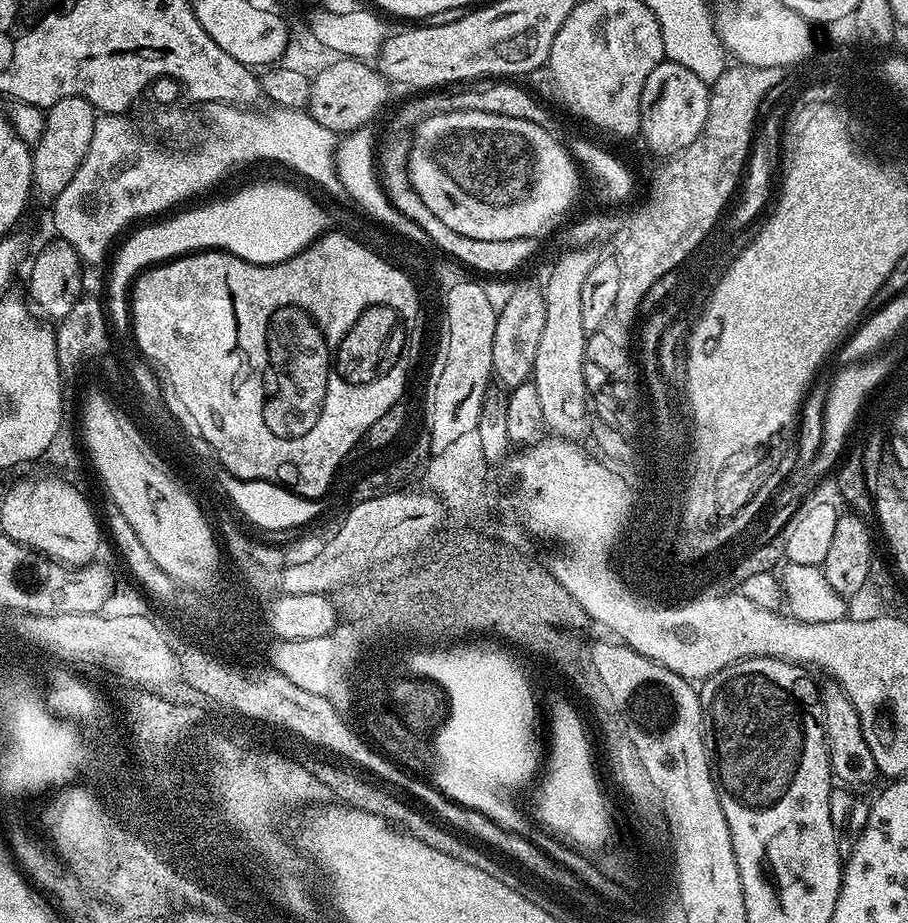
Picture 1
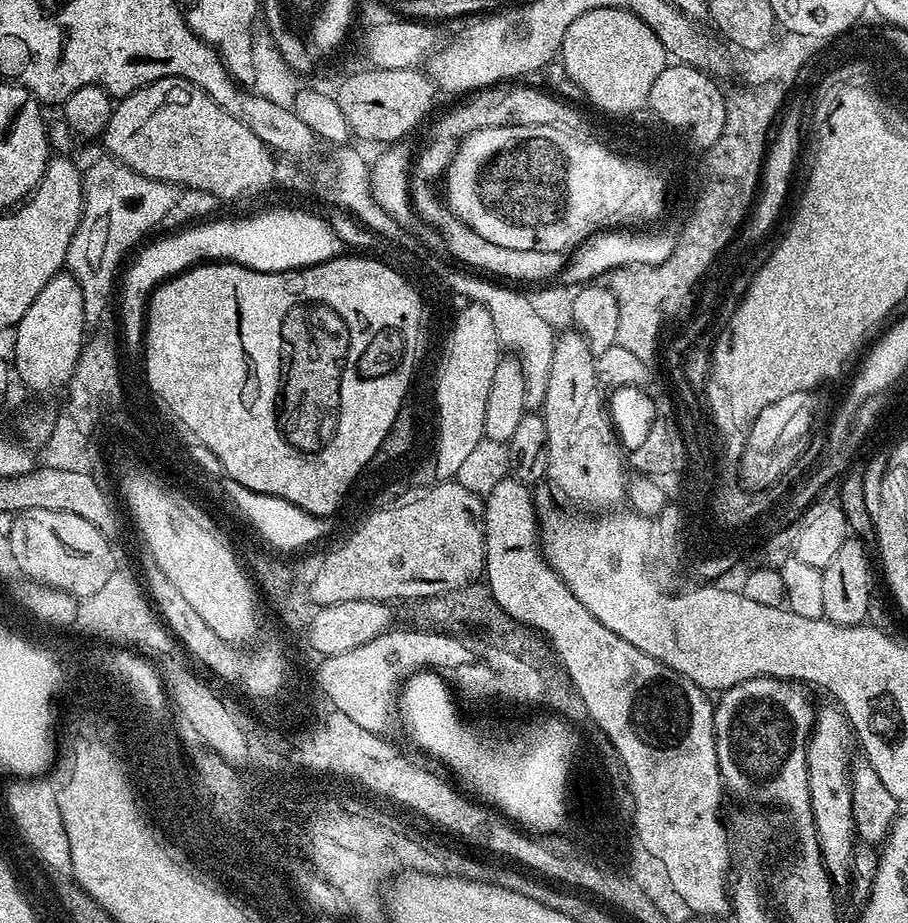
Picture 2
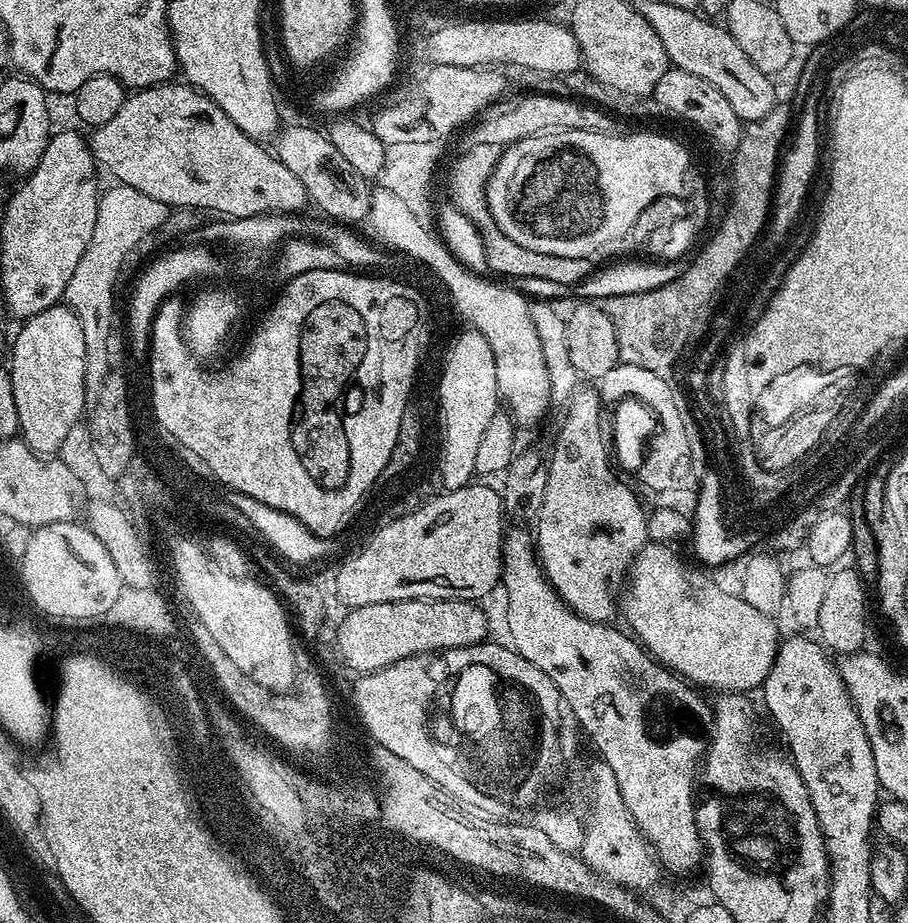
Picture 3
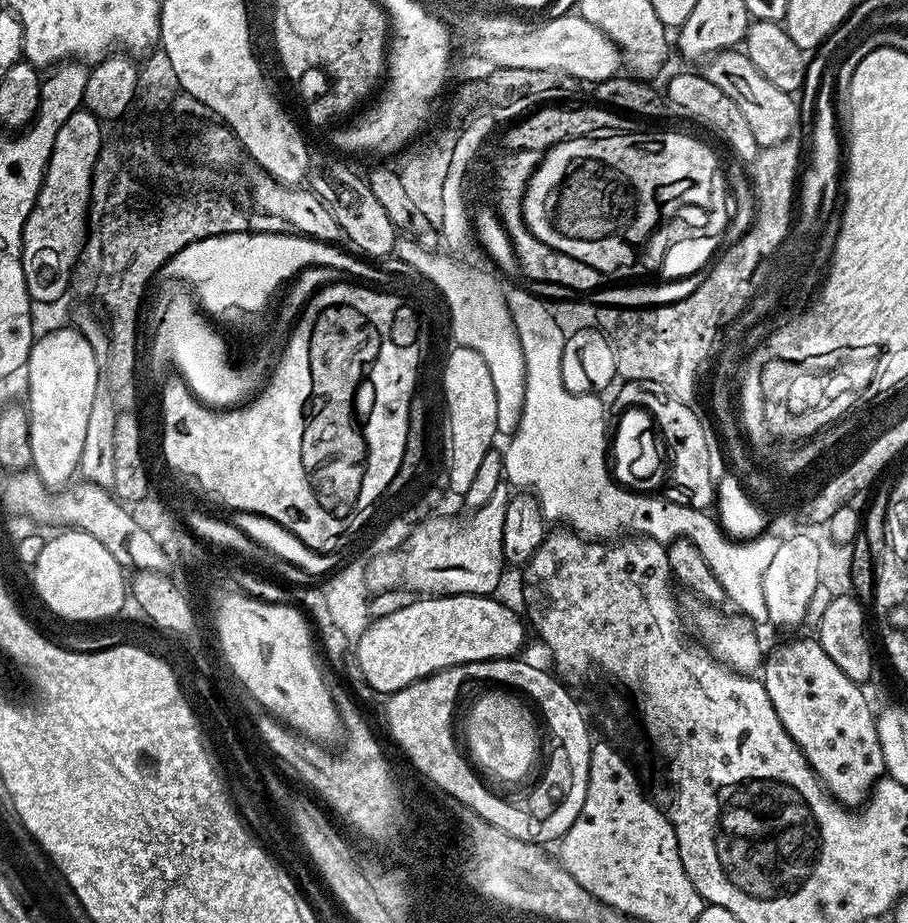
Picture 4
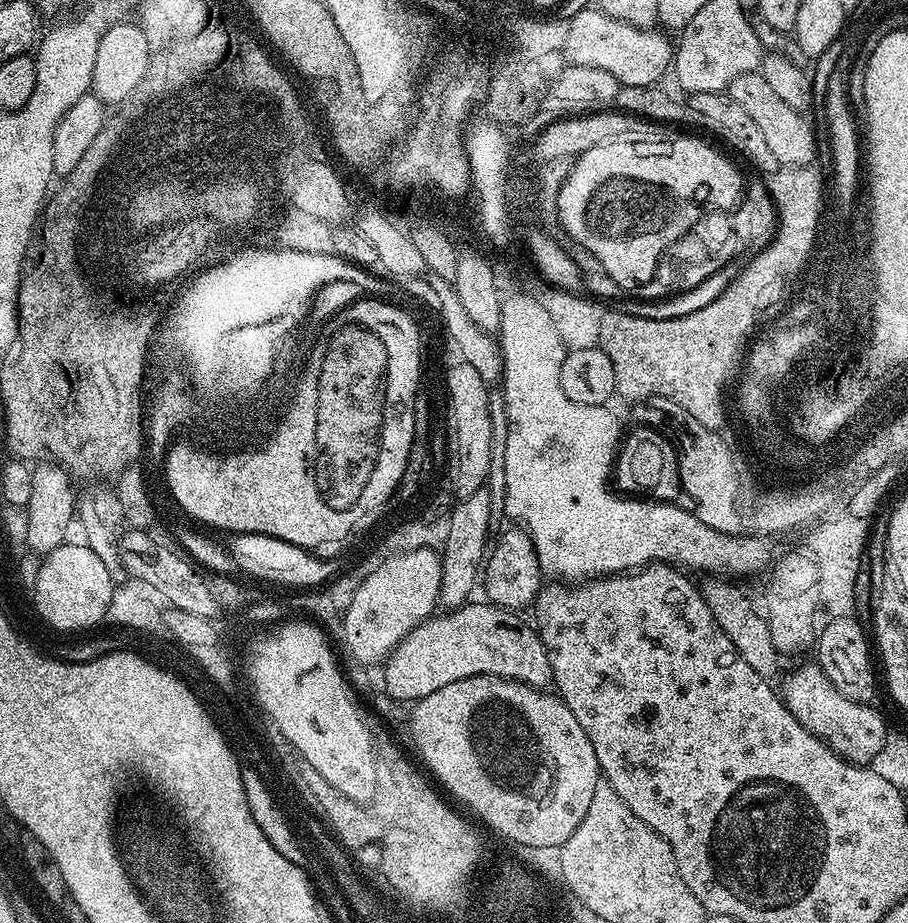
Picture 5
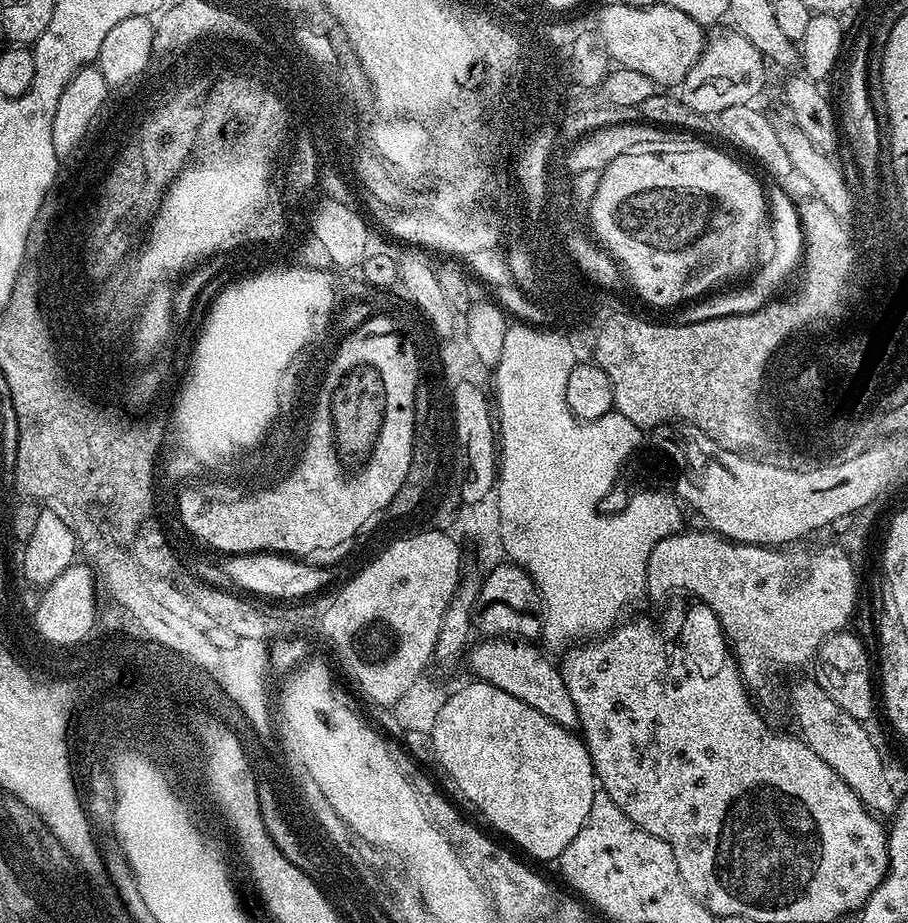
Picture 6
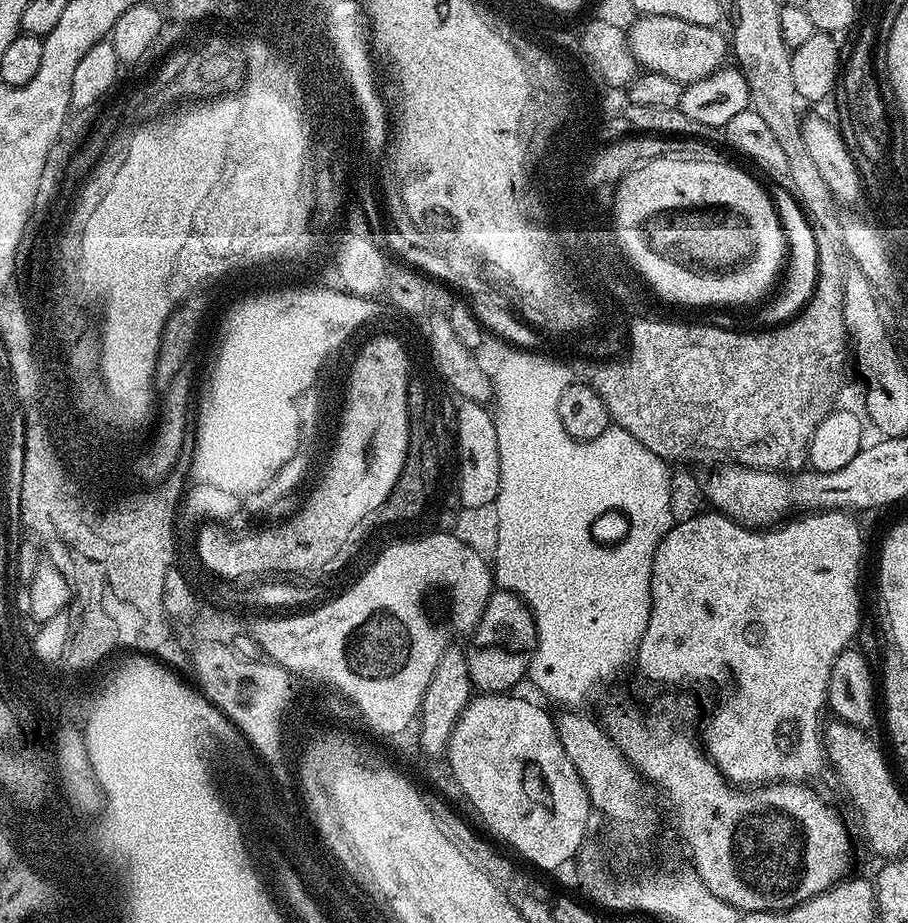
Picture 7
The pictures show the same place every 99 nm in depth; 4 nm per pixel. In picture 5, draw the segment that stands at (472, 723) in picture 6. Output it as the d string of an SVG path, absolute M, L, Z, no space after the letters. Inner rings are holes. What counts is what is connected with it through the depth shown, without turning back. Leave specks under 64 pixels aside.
M474 674L474 678L462 678L458 682L450 682L450 686L442 686L442 690L434 690L434 694L426 694L426 698L415 701L413 708L410 712L412 740L425 766L436 775L435 783L448 796L450 794L454 799L461 800L498 835L513 840L514 845L520 848L531 844L556 850L566 842L566 838L570 838L570 834L574 834L574 830L578 830L578 822L586 818L586 810L590 810L594 790L602 783L602 777L598 754L594 754L594 746L590 746L586 730L582 730L578 718L570 714L559 695L532 688L529 684L519 684L516 680L503 680L494 674ZM489 696L512 701L512 704L524 704L524 712L527 712L533 726L539 729L540 739L552 756L556 755L560 766L559 800L548 807L538 808L536 804L529 803L527 796L522 798L499 792L499 788L481 772L469 743L468 723L476 705L488 700Z

